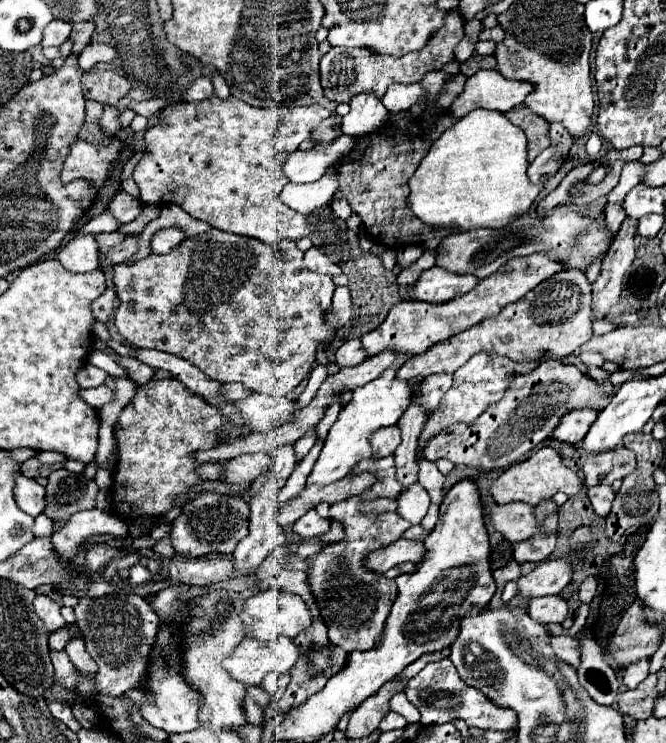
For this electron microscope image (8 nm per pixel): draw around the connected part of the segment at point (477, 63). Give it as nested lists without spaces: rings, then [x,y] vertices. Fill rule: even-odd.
[[[473,53],[471,59],[463,65],[461,71],[463,71],[465,75],[473,75],[473,73],[477,73],[479,69],[493,69],[493,57],[481,57],[481,55]]]

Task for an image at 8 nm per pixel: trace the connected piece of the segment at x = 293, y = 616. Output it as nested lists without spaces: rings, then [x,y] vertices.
[[[279,589],[259,591],[257,595],[249,597],[241,617],[247,627],[247,633],[253,639],[263,639],[263,641],[277,637],[277,635],[285,635],[289,639],[295,639],[301,631],[311,627],[311,611],[307,609],[305,601],[299,595],[291,595],[291,593],[279,591]]]

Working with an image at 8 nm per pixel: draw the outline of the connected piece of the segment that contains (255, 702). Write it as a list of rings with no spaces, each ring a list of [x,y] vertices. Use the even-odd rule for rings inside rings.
[[[247,687],[243,709],[251,725],[257,727],[265,725],[265,711],[269,709],[269,705],[271,705],[271,697],[263,687]]]

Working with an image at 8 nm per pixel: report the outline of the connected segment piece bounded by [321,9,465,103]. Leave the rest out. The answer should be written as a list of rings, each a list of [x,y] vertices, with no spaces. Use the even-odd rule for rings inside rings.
[[[455,9],[447,11],[443,27],[435,31],[437,35],[431,37],[423,49],[401,57],[379,55],[369,47],[331,47],[321,59],[321,87],[325,97],[335,103],[349,103],[357,93],[371,93],[377,95],[377,99],[383,99],[385,91],[393,83],[417,83],[427,71],[437,71],[447,61],[455,59],[455,47],[463,39],[463,25],[465,21]]]

